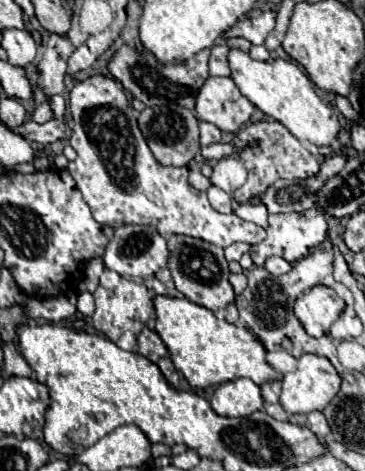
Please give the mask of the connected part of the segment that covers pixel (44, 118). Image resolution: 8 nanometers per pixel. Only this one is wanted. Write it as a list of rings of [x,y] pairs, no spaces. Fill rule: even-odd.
[[[42,102],[42,104],[34,110],[34,116],[32,116],[32,120],[38,122],[38,124],[48,122],[50,118],[52,118],[52,110],[50,110],[50,104],[48,104],[48,102]]]

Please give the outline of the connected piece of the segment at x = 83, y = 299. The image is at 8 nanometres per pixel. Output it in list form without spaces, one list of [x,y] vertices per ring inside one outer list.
[[[90,292],[78,294],[78,310],[80,310],[86,318],[92,316],[92,312],[94,312],[94,296],[92,296]]]

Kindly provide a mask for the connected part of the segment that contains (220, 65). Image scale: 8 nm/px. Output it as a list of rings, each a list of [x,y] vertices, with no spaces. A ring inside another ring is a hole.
[[[232,38],[224,44],[216,44],[210,48],[210,60],[208,60],[208,68],[210,68],[210,76],[230,76],[230,66],[228,66],[228,52],[232,48],[240,48],[244,52],[250,50],[252,44],[248,44],[248,40],[244,38]]]

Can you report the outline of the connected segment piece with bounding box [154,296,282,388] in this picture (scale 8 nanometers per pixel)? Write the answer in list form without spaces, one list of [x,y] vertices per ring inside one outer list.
[[[156,296],[156,332],[164,340],[166,348],[172,352],[172,362],[178,372],[186,376],[190,386],[208,388],[220,382],[250,378],[254,384],[282,380],[282,374],[266,362],[266,348],[260,338],[250,328],[240,328],[236,324],[218,318],[212,310],[198,306],[186,298],[166,298]]]

